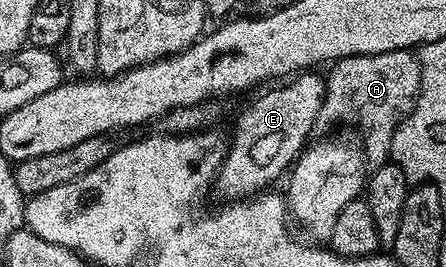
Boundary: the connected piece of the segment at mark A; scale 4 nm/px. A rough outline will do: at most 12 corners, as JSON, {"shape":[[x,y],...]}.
{"shape":[[412,49],[339,58],[320,121],[350,122],[370,167],[421,92]]}

